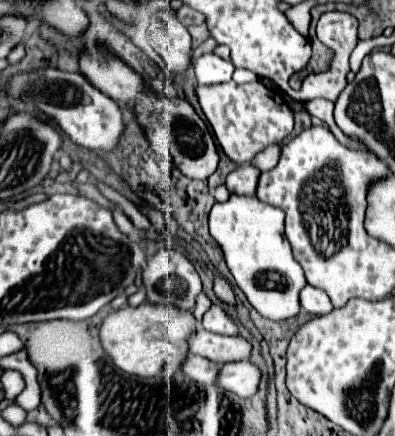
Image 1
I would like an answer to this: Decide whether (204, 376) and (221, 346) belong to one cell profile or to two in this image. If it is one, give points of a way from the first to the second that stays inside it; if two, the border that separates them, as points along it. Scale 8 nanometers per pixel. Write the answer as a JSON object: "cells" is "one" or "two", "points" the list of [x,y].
{"cells":"two","points":[[188,354],[205,357],[206,359],[209,359],[211,362],[220,365]]}

